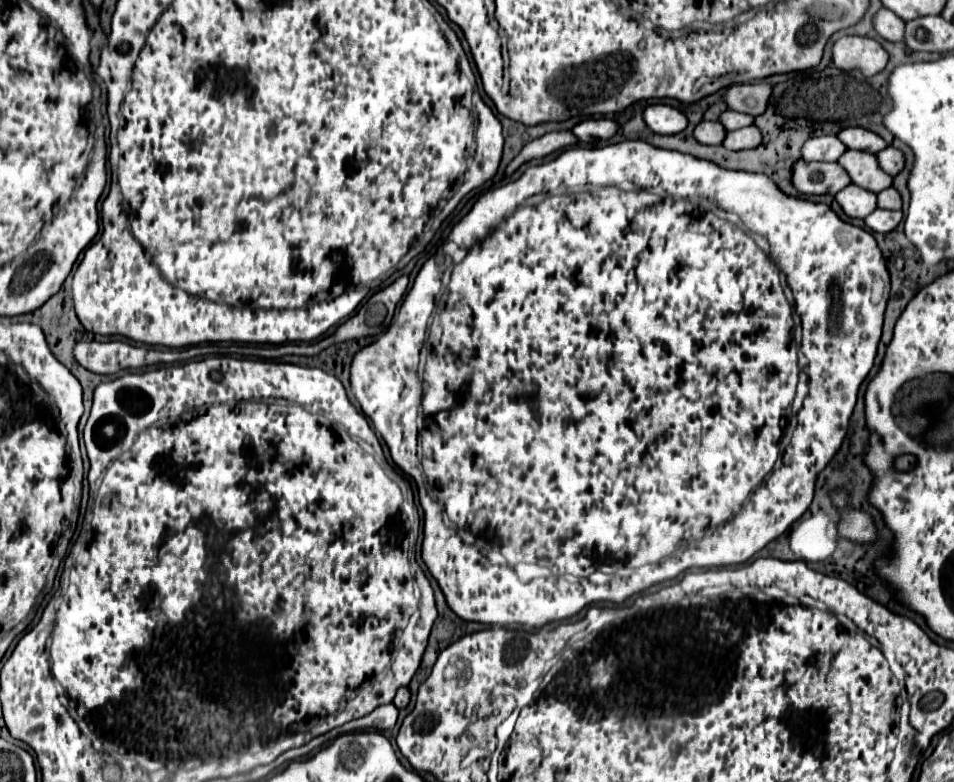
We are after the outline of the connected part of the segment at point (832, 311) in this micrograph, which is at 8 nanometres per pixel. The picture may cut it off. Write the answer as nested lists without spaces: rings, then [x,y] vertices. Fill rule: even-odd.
[[[622,141],[622,143],[616,143],[616,145],[606,145],[606,147],[600,147],[600,148],[597,148],[597,147],[585,147],[585,146],[578,146],[578,145],[576,145],[576,146],[573,146],[573,147],[572,147],[572,148],[568,148],[568,150],[565,150],[565,151],[564,151],[564,153],[560,153],[560,155],[558,155],[558,157],[556,157],[556,159],[552,159],[552,161],[548,161],[548,163],[542,163],[542,165],[532,165],[532,167],[528,167],[528,169],[526,169],[526,171],[524,171],[524,173],[522,173],[522,175],[520,175],[520,177],[518,177],[518,179],[516,179],[516,181],[512,181],[512,183],[508,183],[508,185],[503,185],[503,186],[500,186],[500,187],[493,187],[493,188],[491,188],[491,189],[489,189],[489,190],[487,190],[487,191],[485,191],[485,192],[484,192],[484,193],[482,193],[482,194],[481,194],[481,196],[479,196],[479,198],[478,198],[478,199],[477,199],[477,201],[476,201],[476,203],[475,203],[475,204],[474,204],[474,206],[473,206],[473,208],[472,208],[472,209],[471,209],[471,210],[470,210],[470,212],[469,212],[469,213],[468,213],[468,214],[467,214],[467,215],[466,215],[466,216],[465,216],[465,217],[464,217],[464,218],[463,218],[463,219],[462,219],[462,220],[461,220],[461,221],[460,221],[460,222],[458,222],[458,223],[457,223],[457,224],[456,224],[456,225],[455,225],[455,226],[454,226],[454,227],[453,227],[453,229],[452,229],[452,231],[451,231],[451,233],[450,233],[450,234],[449,234],[449,236],[448,236],[448,238],[454,238],[454,242],[457,242],[457,243],[458,243],[458,256],[460,256],[460,257],[461,257],[461,259],[462,259],[462,258],[463,258],[463,257],[464,257],[464,256],[465,256],[465,255],[466,255],[466,254],[467,254],[467,253],[468,253],[468,255],[466,255],[466,257],[464,257],[464,259],[462,259],[462,261],[460,261],[460,263],[458,263],[458,265],[456,265],[456,267],[454,267],[454,271],[452,271],[452,279],[450,279],[450,283],[448,283],[448,287],[446,287],[446,291],[444,291],[444,293],[442,293],[442,299],[440,299],[440,303],[438,303],[438,307],[436,307],[436,304],[434,304],[434,303],[436,303],[436,300],[437,300],[437,299],[436,299],[436,297],[438,297],[438,296],[439,296],[439,295],[440,295],[440,294],[441,294],[441,292],[442,292],[442,275],[444,275],[444,271],[446,271],[446,269],[448,269],[448,263],[450,263],[450,257],[446,257],[446,253],[443,253],[443,246],[444,246],[444,245],[450,245],[450,243],[452,243],[452,242],[446,242],[446,243],[445,243],[445,244],[443,244],[443,245],[442,245],[442,246],[441,246],[441,248],[440,248],[440,253],[436,253],[436,255],[434,255],[434,257],[430,257],[430,259],[428,259],[428,261],[426,261],[426,263],[424,263],[424,267],[422,267],[422,269],[420,269],[420,273],[418,273],[418,275],[416,275],[416,281],[414,281],[414,285],[412,285],[412,289],[410,289],[410,293],[408,293],[408,295],[406,295],[406,299],[404,299],[404,303],[402,303],[402,307],[400,307],[400,313],[398,313],[398,315],[396,315],[396,317],[394,317],[394,321],[392,321],[392,325],[390,325],[390,327],[388,327],[388,331],[386,331],[386,333],[384,333],[384,335],[382,335],[382,337],[378,337],[378,339],[376,339],[376,341],[374,341],[374,343],[370,343],[370,345],[368,345],[368,347],[364,347],[364,349],[360,349],[360,351],[358,351],[358,353],[356,353],[356,355],[354,355],[354,361],[352,361],[352,371],[350,371],[350,383],[352,383],[352,393],[354,393],[354,397],[356,397],[356,399],[358,399],[358,403],[360,403],[360,407],[362,407],[362,410],[361,410],[361,412],[362,412],[362,411],[364,411],[364,414],[363,414],[363,415],[364,415],[364,416],[365,416],[365,417],[366,417],[366,418],[367,418],[367,419],[368,419],[368,420],[369,420],[369,421],[371,421],[371,419],[372,419],[372,423],[374,423],[374,429],[376,429],[376,433],[378,433],[378,435],[382,435],[382,439],[384,439],[384,441],[386,441],[386,445],[388,445],[388,449],[390,449],[390,455],[392,455],[392,459],[394,459],[394,463],[396,463],[396,465],[398,465],[398,467],[400,467],[400,469],[402,469],[402,471],[406,471],[406,475],[410,475],[410,477],[412,477],[412,479],[414,479],[414,481],[416,481],[416,485],[418,485],[418,493],[420,493],[420,497],[424,497],[424,499],[422,499],[422,501],[420,501],[420,503],[422,503],[422,509],[424,509],[424,541],[422,541],[422,559],[424,559],[424,563],[426,563],[426,567],[428,567],[428,569],[430,569],[430,573],[432,573],[432,577],[434,577],[434,579],[436,579],[436,581],[438,581],[438,585],[440,585],[440,589],[442,589],[442,593],[444,593],[444,597],[446,597],[446,603],[448,603],[448,605],[450,605],[450,609],[452,609],[452,611],[454,611],[454,613],[456,613],[456,615],[458,615],[458,617],[462,617],[462,619],[466,619],[466,621],[478,621],[478,623],[486,623],[486,625],[492,625],[492,627],[510,627],[510,626],[515,626],[515,627],[522,627],[522,628],[523,628],[523,627],[525,627],[525,628],[527,628],[527,630],[528,630],[528,631],[535,631],[535,630],[537,630],[537,629],[540,629],[540,628],[541,628],[541,627],[542,627],[542,625],[546,625],[546,623],[550,623],[550,621],[562,621],[562,619],[568,619],[568,617],[572,617],[572,615],[576,615],[576,613],[578,613],[578,611],[582,611],[582,609],[584,609],[584,607],[586,607],[586,605],[590,605],[590,603],[598,603],[598,601],[614,601],[614,603],[622,603],[622,601],[624,601],[624,599],[628,599],[628,597],[630,597],[630,595],[634,595],[634,593],[638,593],[638,591],[642,591],[642,589],[648,589],[648,587],[650,587],[650,585],[656,585],[656,583],[662,583],[662,581],[670,581],[670,579],[674,579],[674,577],[678,577],[678,575],[680,575],[680,573],[682,573],[682,571],[686,571],[686,569],[690,569],[690,567],[726,567],[726,565],[738,565],[738,563],[746,563],[746,561],[748,561],[748,559],[750,559],[750,557],[752,557],[752,555],[754,555],[754,553],[758,553],[758,551],[760,551],[760,549],[762,549],[762,547],[766,547],[766,545],[768,545],[768,543],[770,543],[770,541],[772,541],[772,539],[776,539],[776,537],[778,537],[778,535],[782,535],[782,533],[784,533],[784,531],[786,531],[786,529],[788,529],[788,527],[790,527],[790,525],[792,525],[792,523],[794,523],[794,521],[798,521],[798,519],[800,519],[800,517],[802,517],[802,513],[804,513],[804,511],[806,511],[806,509],[808,509],[808,505],[810,505],[810,503],[812,503],[812,500],[813,500],[813,497],[814,497],[814,481],[816,481],[816,475],[818,475],[818,473],[820,473],[820,471],[822,471],[822,469],[824,469],[824,467],[826,467],[826,463],[828,463],[828,461],[830,461],[830,459],[832,459],[832,457],[834,457],[834,453],[836,453],[836,451],[838,451],[838,449],[840,449],[840,445],[842,445],[842,441],[844,441],[844,435],[846,435],[846,429],[848,429],[848,421],[850,421],[850,415],[852,415],[852,411],[854,411],[854,405],[856,405],[856,397],[858,397],[858,389],[860,389],[860,385],[862,385],[862,381],[864,381],[864,379],[866,379],[866,377],[868,377],[868,373],[870,373],[870,369],[872,369],[872,365],[874,365],[874,360],[875,360],[875,357],[876,357],[876,354],[877,354],[877,347],[878,347],[878,344],[879,344],[879,341],[880,341],[880,338],[881,338],[881,335],[882,335],[882,328],[883,328],[883,322],[884,322],[884,312],[885,312],[885,310],[886,310],[886,307],[887,307],[887,302],[888,302],[888,299],[889,299],[889,295],[890,295],[890,289],[891,289],[891,283],[890,283],[890,275],[889,275],[889,272],[888,272],[888,269],[887,269],[887,267],[886,267],[886,263],[884,263],[884,257],[882,257],[882,253],[880,253],[880,247],[878,247],[878,243],[876,243],[876,239],[874,239],[874,237],[872,237],[872,235],[870,235],[870,233],[868,233],[868,231],[866,231],[866,229],[860,229],[860,227],[854,227],[854,225],[850,225],[850,223],[844,223],[844,221],[842,221],[842,219],[838,219],[838,215],[836,215],[836,213],[834,213],[834,211],[832,211],[832,209],[830,209],[830,207],[828,207],[828,205],[826,205],[826,203],[812,203],[812,201],[804,201],[804,199],[794,199],[794,197],[788,197],[788,195],[784,195],[784,193],[782,193],[782,191],[780,191],[780,189],[778,189],[778,187],[776,187],[776,185],[774,185],[774,183],[772,183],[772,181],[770,181],[770,179],[768,179],[768,177],[764,177],[764,175],[754,175],[754,173],[746,173],[746,171],[728,171],[728,169],[722,169],[722,167],[718,167],[718,165],[716,165],[716,163],[710,163],[710,161],[704,161],[704,159],[696,159],[696,157],[692,157],[692,155],[684,155],[684,153],[680,153],[680,151],[668,151],[668,149],[658,149],[658,147],[652,147],[652,145],[650,145],[650,143],[646,143],[646,141]],[[624,181],[630,181],[630,183],[632,183],[632,185],[636,185],[636,189],[646,189],[646,191],[620,191],[620,189],[618,189],[618,187],[616,187],[616,185],[620,185],[620,183],[624,183]],[[754,235],[762,235],[762,237],[766,237],[766,239],[768,239],[768,243],[770,243],[770,255],[772,255],[772,261],[774,261],[774,263],[776,263],[776,265],[772,265],[772,261],[770,261],[770,259],[768,259],[768,257],[766,257],[766,253],[764,253],[764,251],[762,251],[762,249],[758,249],[758,247],[756,247],[756,243],[754,243],[754,238],[753,238],[753,236],[754,236]],[[776,267],[780,267],[780,271],[782,271],[782,273],[786,273],[786,279],[788,279],[788,285],[790,285],[790,289],[792,289],[792,295],[794,295],[794,307],[796,307],[796,313],[798,313],[798,315],[800,315],[800,319],[802,319],[802,353],[804,353],[804,355],[806,355],[806,359],[808,359],[808,365],[806,365],[806,375],[808,375],[808,377],[810,377],[810,391],[808,391],[808,395],[806,395],[806,399],[804,399],[804,405],[802,405],[802,409],[800,409],[800,411],[798,411],[798,415],[796,415],[796,421],[798,421],[798,423],[796,423],[796,429],[794,429],[794,435],[792,435],[792,439],[790,439],[790,445],[788,445],[788,447],[786,447],[786,451],[784,451],[784,455],[782,455],[782,465],[780,465],[780,467],[778,467],[778,469],[774,469],[774,471],[773,471],[773,468],[774,468],[774,465],[775,465],[775,463],[776,463],[776,461],[777,461],[777,460],[778,460],[778,458],[779,458],[779,457],[780,457],[780,449],[779,449],[779,446],[778,446],[778,445],[780,445],[780,439],[782,439],[782,435],[784,435],[784,429],[786,429],[786,415],[788,415],[788,417],[790,417],[790,407],[792,407],[792,399],[794,399],[794,393],[796,393],[796,386],[797,386],[797,383],[798,383],[798,348],[797,348],[797,347],[796,347],[796,344],[795,344],[795,343],[794,343],[794,341],[793,341],[793,340],[792,340],[792,338],[791,338],[791,337],[790,337],[790,335],[791,335],[791,333],[792,333],[792,329],[793,329],[793,327],[794,327],[794,322],[793,322],[793,318],[792,318],[792,312],[793,312],[793,307],[792,307],[792,305],[791,305],[791,304],[790,304],[790,302],[789,302],[789,301],[788,301],[788,300],[787,300],[787,298],[786,298],[786,296],[785,296],[785,294],[784,294],[784,291],[782,291],[782,287],[780,287],[780,279],[778,279],[778,269],[776,269]],[[435,307],[436,307],[436,315],[434,315],[434,321],[432,321],[432,327],[430,327],[430,337],[428,337],[428,349],[430,349],[430,355],[428,355],[428,361],[426,361],[426,371],[424,371],[424,399],[422,399],[422,381],[420,381],[420,379],[418,379],[418,375],[416,375],[416,371],[418,371],[418,357],[420,357],[420,353],[421,353],[421,349],[422,349],[422,347],[423,347],[423,345],[422,345],[422,344],[424,344],[424,342],[425,342],[425,340],[426,340],[426,336],[427,336],[427,333],[428,333],[428,329],[429,329],[429,324],[430,324],[430,320],[428,320],[428,319],[430,319],[430,316],[431,316],[431,315],[432,315],[432,313],[433,313],[433,311],[434,311],[434,309],[435,309]],[[420,401],[422,401],[422,409],[424,409],[424,421],[426,421],[426,423],[442,423],[442,427],[440,427],[440,429],[428,429],[428,432],[427,432],[427,433],[426,433],[426,434],[425,434],[425,435],[424,435],[424,437],[422,437],[422,467],[424,467],[424,473],[426,473],[426,477],[428,477],[428,481],[430,481],[430,483],[432,483],[432,485],[434,485],[434,489],[436,489],[436,497],[438,497],[438,503],[440,503],[440,505],[442,505],[442,507],[444,507],[444,510],[443,510],[443,508],[442,508],[442,507],[441,507],[441,506],[440,506],[440,505],[436,505],[436,501],[432,501],[432,499],[430,499],[430,497],[426,497],[426,495],[430,495],[430,493],[428,493],[428,489],[426,489],[426,485],[424,485],[424,479],[422,479],[422,473],[420,473],[420,461],[418,461],[418,457],[417,457],[417,449],[418,449],[418,445],[419,445],[419,426],[418,426],[418,424],[417,424],[417,420],[416,420],[416,418],[417,418],[417,415],[418,415],[418,412],[419,412],[419,411],[420,411]],[[444,511],[446,511],[446,513],[448,513],[448,517],[450,517],[450,519],[452,519],[452,521],[454,521],[454,523],[456,523],[456,525],[458,525],[458,527],[460,527],[460,529],[468,529],[468,531],[472,531],[472,533],[474,533],[474,535],[476,535],[476,537],[480,537],[480,535],[484,535],[484,537],[486,537],[486,541],[488,541],[488,543],[490,543],[490,546],[491,546],[491,548],[492,548],[492,550],[491,550],[491,551],[481,551],[481,549],[480,549],[480,547],[479,547],[479,548],[478,548],[478,545],[476,545],[476,540],[477,540],[477,538],[476,538],[476,539],[475,539],[475,543],[474,543],[474,544],[473,544],[473,545],[469,545],[469,544],[468,544],[468,545],[466,545],[466,543],[464,543],[464,541],[463,541],[463,540],[462,540],[462,537],[461,537],[461,536],[460,536],[460,534],[459,534],[459,535],[458,535],[458,533],[466,533],[466,530],[460,530],[460,529],[458,529],[458,528],[457,528],[457,527],[456,527],[456,526],[455,526],[455,524],[454,524],[454,523],[453,523],[453,522],[451,522],[451,523],[452,523],[452,525],[454,525],[454,527],[451,527],[451,526],[448,526],[448,525],[447,525],[447,524],[446,524],[446,523],[445,523],[445,522],[444,522],[444,519],[443,519],[443,516],[444,516],[444,514],[445,514],[445,512],[444,512]],[[670,550],[672,550],[672,557],[668,557],[668,561],[660,561],[660,555],[668,555],[668,553],[670,553]]]

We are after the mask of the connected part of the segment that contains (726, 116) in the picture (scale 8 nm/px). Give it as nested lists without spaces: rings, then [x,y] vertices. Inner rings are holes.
[[[724,111],[720,115],[720,123],[724,125],[726,131],[734,131],[734,129],[742,129],[742,127],[748,127],[752,125],[752,115],[746,115],[746,113],[738,113],[738,111]]]

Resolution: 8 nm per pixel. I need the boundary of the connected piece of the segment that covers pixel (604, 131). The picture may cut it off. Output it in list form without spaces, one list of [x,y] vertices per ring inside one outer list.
[[[590,119],[578,123],[572,133],[576,135],[578,143],[594,143],[598,139],[610,139],[616,133],[618,125],[610,119]]]

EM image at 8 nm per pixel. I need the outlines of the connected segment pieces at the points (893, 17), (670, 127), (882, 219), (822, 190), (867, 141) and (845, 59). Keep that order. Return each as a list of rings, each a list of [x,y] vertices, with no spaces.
[[[880,7],[872,17],[872,25],[880,37],[886,41],[902,41],[904,39],[904,21],[886,7]]]
[[[650,105],[642,113],[644,123],[658,135],[676,135],[686,129],[686,115],[670,105]]]
[[[874,209],[864,223],[876,233],[890,233],[902,219],[902,211],[888,211],[888,209]]]
[[[800,159],[792,165],[792,185],[804,195],[836,195],[840,189],[850,185],[850,177],[838,163],[804,163]]]
[[[848,127],[844,131],[840,131],[836,135],[848,149],[860,149],[860,151],[868,151],[868,153],[878,153],[886,147],[886,143],[876,135],[870,133],[862,127]]]
[[[846,35],[832,47],[832,63],[842,71],[860,69],[866,77],[872,77],[886,67],[888,53],[874,39]]]

